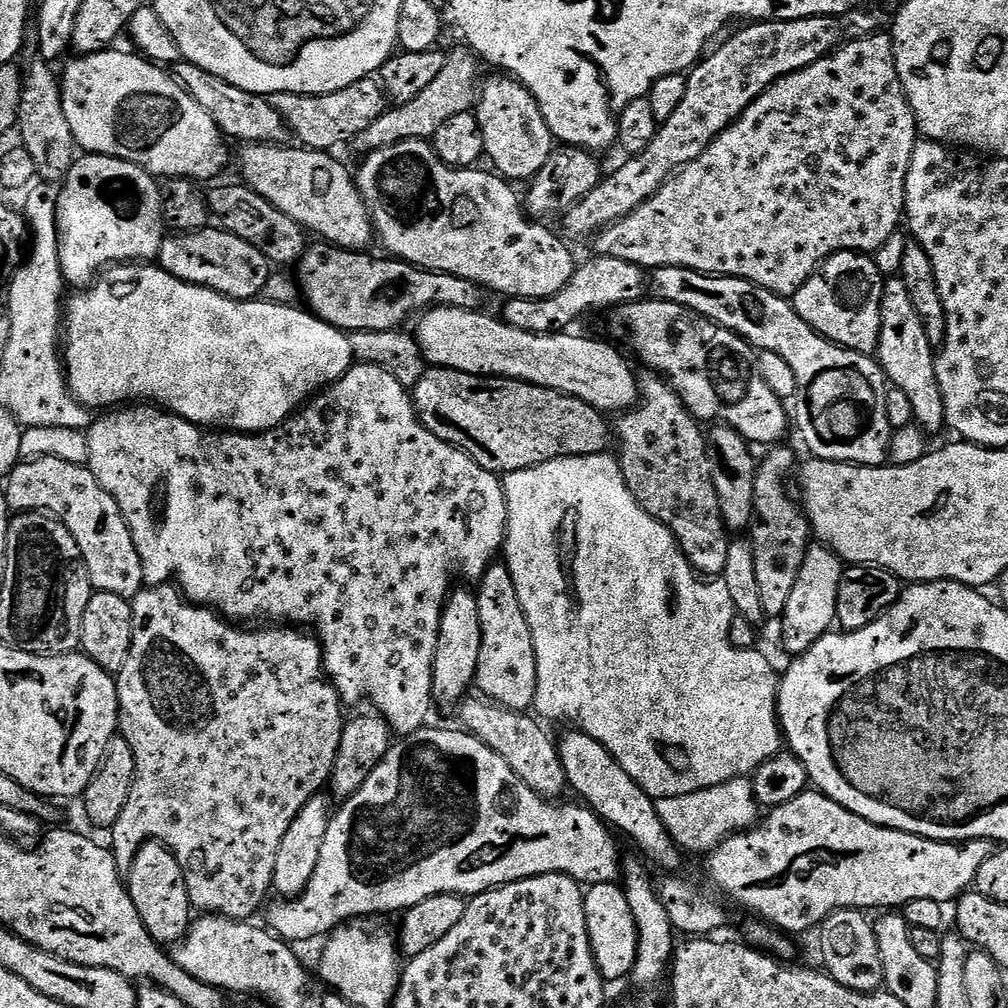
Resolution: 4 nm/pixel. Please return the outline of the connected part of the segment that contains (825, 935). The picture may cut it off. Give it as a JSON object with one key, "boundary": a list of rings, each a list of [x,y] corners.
{"boundary":[[[838,908],[820,921],[820,956],[824,959],[823,971],[842,986],[859,992],[874,992],[884,983],[884,971],[872,929],[873,921],[864,916],[867,915],[855,908]]]}

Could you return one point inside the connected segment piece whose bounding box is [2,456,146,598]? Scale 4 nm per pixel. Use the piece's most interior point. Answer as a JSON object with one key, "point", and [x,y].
{"point":[71,492]}

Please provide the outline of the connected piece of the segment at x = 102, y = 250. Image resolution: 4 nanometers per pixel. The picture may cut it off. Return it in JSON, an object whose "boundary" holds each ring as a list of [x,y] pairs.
{"boundary":[[[84,154],[73,159],[72,168],[59,185],[56,202],[58,258],[61,274],[72,286],[87,286],[101,270],[121,262],[152,262],[160,249],[162,202],[157,177],[134,162],[113,156]]]}

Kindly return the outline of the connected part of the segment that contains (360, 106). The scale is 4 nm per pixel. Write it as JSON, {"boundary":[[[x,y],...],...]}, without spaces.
{"boundary":[[[376,78],[359,80],[342,90],[334,90],[330,94],[318,94],[317,96],[307,96],[306,94],[294,94],[293,92],[277,92],[271,97],[274,110],[282,114],[284,125],[288,127],[289,133],[293,137],[297,136],[299,143],[305,148],[315,148],[317,150],[335,149],[335,144],[344,144],[355,141],[356,135],[370,122],[374,122],[386,110],[386,93]]]}

